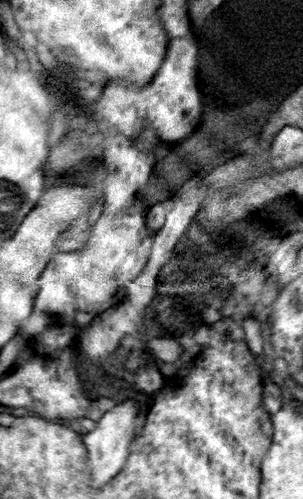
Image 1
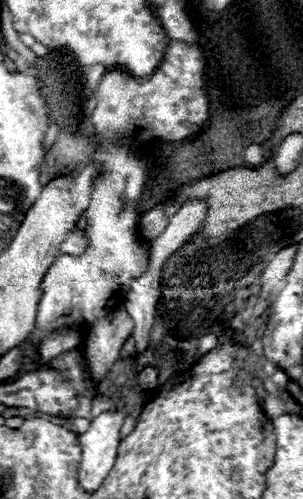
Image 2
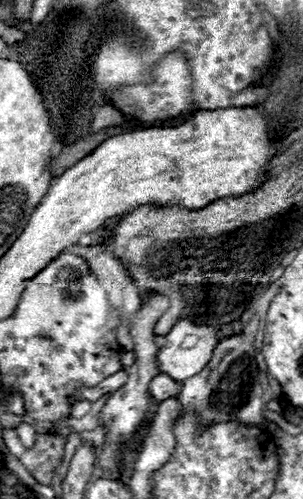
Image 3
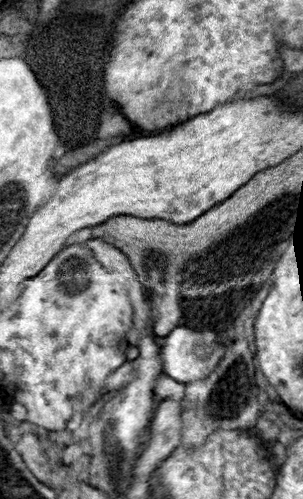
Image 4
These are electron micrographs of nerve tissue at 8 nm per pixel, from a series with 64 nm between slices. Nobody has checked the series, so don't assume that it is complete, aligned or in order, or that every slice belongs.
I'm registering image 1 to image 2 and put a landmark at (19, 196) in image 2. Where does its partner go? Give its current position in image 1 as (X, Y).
(20, 197)

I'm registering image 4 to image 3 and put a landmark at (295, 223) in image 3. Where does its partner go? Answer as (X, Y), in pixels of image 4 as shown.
(283, 210)

